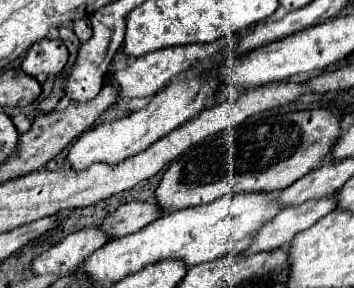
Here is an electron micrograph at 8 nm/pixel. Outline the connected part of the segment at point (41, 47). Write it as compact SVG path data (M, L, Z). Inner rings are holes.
M60 38L56 40L40 40L36 42L26 58L22 60L22 70L30 76L38 74L58 74L68 62L68 50Z

